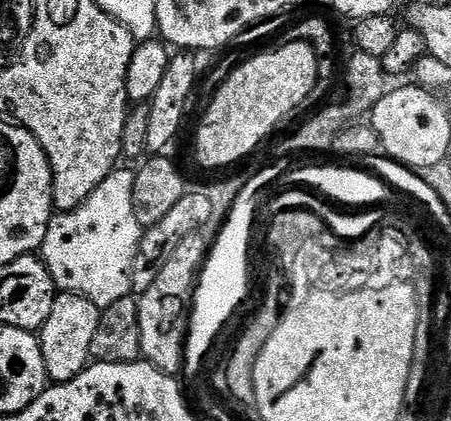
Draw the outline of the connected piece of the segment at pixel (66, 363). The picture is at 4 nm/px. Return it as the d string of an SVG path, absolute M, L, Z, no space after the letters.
M59 292L55 296L54 306L51 307L46 322L37 334L38 346L42 348L46 376L51 382L71 381L86 368L91 360L92 339L100 328L98 313L100 313L99 306L93 305L88 299L75 293Z

